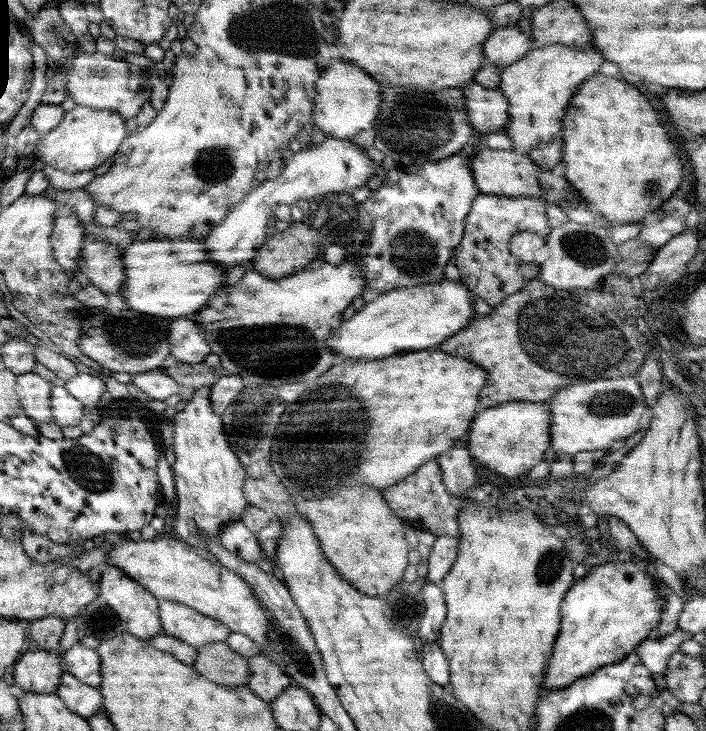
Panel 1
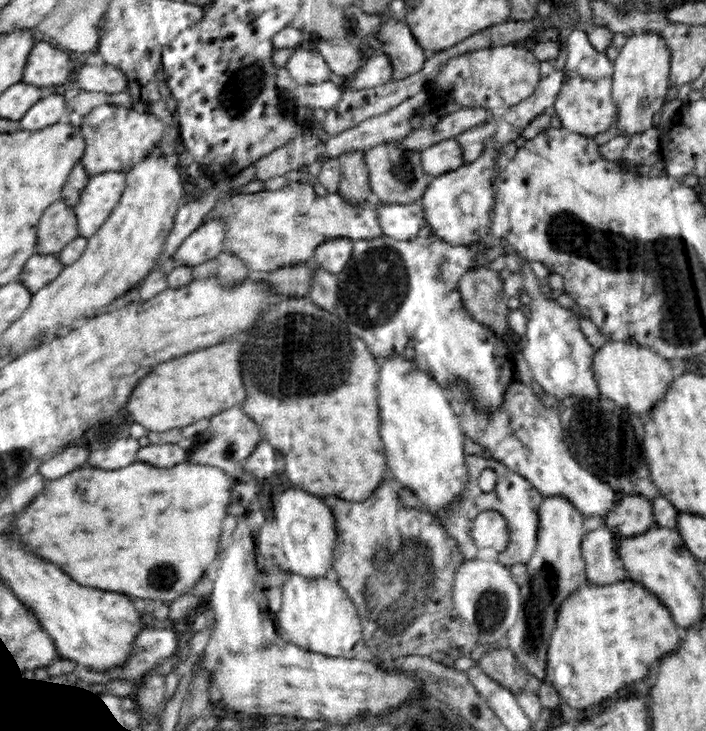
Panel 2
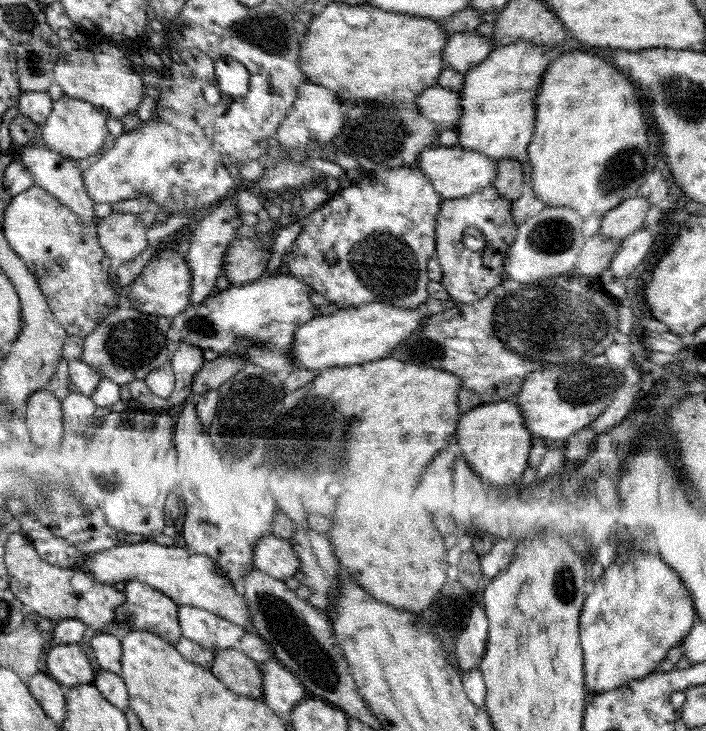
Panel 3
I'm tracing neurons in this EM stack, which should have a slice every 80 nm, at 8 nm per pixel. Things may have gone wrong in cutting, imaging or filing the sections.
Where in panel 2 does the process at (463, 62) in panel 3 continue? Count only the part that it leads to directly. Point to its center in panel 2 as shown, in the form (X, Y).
(705, 539)

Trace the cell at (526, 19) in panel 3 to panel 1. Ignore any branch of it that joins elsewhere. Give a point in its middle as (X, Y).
(560, 24)

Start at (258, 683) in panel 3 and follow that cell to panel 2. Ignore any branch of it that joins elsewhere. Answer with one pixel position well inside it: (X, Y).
(57, 227)

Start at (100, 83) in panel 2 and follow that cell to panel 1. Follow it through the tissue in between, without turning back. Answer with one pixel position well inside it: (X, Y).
(46, 633)

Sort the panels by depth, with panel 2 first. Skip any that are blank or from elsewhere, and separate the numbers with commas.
2, 1, 3

